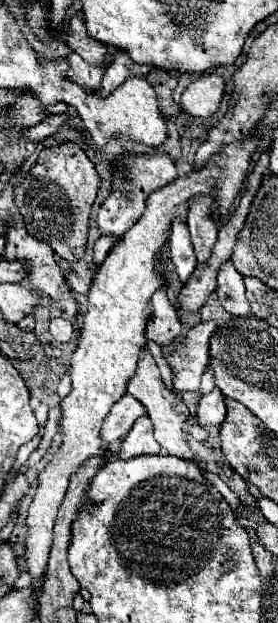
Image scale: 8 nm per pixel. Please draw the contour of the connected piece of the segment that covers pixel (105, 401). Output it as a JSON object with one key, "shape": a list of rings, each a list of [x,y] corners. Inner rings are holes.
{"shape":[[[242,141],[226,145],[220,155],[214,155],[204,169],[178,177],[174,183],[154,191],[146,201],[146,211],[126,237],[108,253],[88,291],[88,311],[84,315],[84,325],[80,331],[78,345],[74,349],[68,375],[72,379],[72,391],[62,399],[62,445],[52,461],[38,475],[38,489],[28,507],[26,517],[26,541],[24,541],[24,563],[32,581],[42,581],[48,563],[48,551],[52,541],[52,527],[56,511],[66,495],[70,477],[86,463],[90,457],[100,457],[108,451],[108,445],[102,441],[100,431],[110,407],[126,393],[126,383],[134,375],[136,363],[140,359],[140,347],[146,345],[144,329],[150,317],[150,297],[164,283],[164,269],[160,275],[154,273],[154,257],[160,257],[160,247],[168,239],[168,231],[174,217],[186,219],[188,199],[196,193],[214,191],[214,213],[228,215],[234,197],[238,195],[250,157],[256,149],[256,141]]]}

